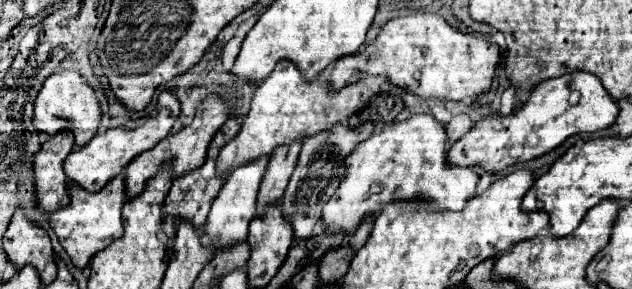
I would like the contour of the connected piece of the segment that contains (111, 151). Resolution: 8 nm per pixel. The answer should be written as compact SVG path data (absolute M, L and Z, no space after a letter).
M163 90L159 94L159 100L157 100L157 106L155 110L145 116L145 122L139 126L139 128L133 128L133 130L127 130L127 128L109 128L105 134L97 134L89 144L81 146L81 148L75 148L67 158L65 158L65 174L79 186L83 186L85 190L89 192L97 192L97 188L103 188L103 184L107 184L111 178L115 178L117 174L123 172L123 168L141 152L153 148L159 140L163 140L177 116L181 114L181 102L179 98L175 96L175 90Z

